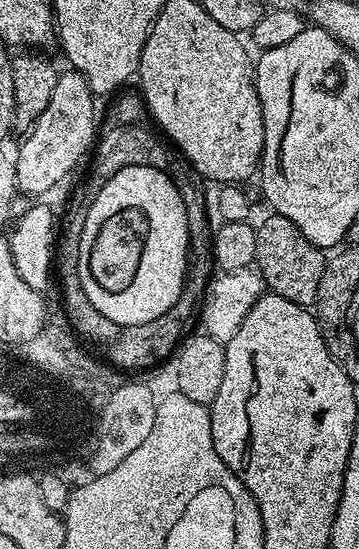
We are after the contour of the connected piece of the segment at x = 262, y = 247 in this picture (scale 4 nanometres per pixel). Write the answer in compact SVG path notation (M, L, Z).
M268 215L256 226L255 235L255 268L265 281L268 292L279 295L283 299L291 299L291 303L313 307L319 295L319 279L323 279L323 271L327 260L326 254L291 219Z

